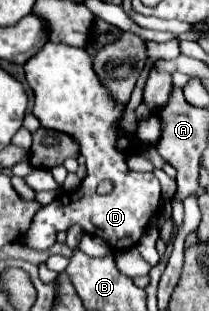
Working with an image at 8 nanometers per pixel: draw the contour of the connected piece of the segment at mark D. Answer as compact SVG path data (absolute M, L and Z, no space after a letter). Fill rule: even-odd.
M47 43L35 57L25 63L27 83L35 93L33 113L45 129L73 135L79 153L87 159L87 177L77 191L59 195L51 205L39 209L31 229L23 235L23 243L33 249L49 249L59 231L71 225L81 225L89 235L101 237L111 249L123 251L141 239L151 219L159 213L161 187L153 173L137 173L127 167L127 155L135 149L117 149L117 123L125 105L117 103L111 93L99 83L93 71L93 59L85 49L63 43ZM101 181L113 181L109 195L99 195L95 189ZM115 185L119 187L115 191Z

